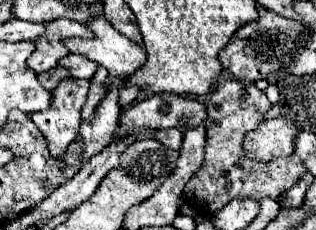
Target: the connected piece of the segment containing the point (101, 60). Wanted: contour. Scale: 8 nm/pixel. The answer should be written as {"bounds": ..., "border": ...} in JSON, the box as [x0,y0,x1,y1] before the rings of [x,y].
{"bounds":[64,16,146,106],"border":[[[104,16],[100,18],[94,18],[92,22],[86,24],[92,32],[94,32],[94,38],[90,40],[82,40],[82,38],[70,38],[68,42],[64,42],[64,46],[72,52],[72,54],[82,54],[86,58],[90,58],[92,62],[104,66],[108,70],[108,82],[106,86],[110,88],[112,84],[118,82],[118,96],[120,96],[120,106],[128,106],[134,102],[134,98],[138,98],[140,94],[140,88],[134,88],[134,86],[124,86],[124,78],[128,78],[130,74],[133,74],[138,68],[140,68],[145,62],[146,52],[142,46],[130,42],[126,36],[122,36],[120,32],[116,32],[106,20]]]}

